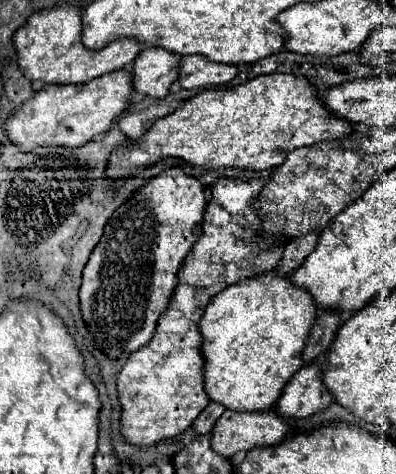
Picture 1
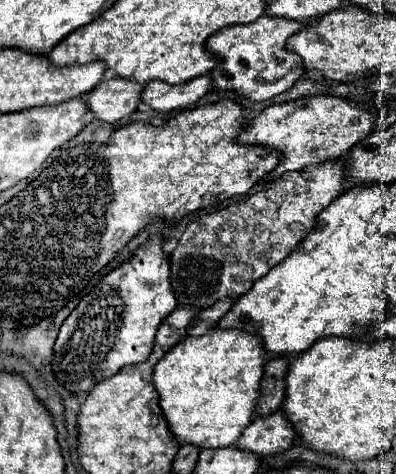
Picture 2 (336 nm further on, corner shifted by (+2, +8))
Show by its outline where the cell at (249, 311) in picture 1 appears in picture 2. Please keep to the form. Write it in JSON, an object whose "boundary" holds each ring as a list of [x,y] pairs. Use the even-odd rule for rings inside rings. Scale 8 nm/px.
{"boundary":[[[211,328],[205,336],[185,338],[173,346],[163,360],[153,368],[151,382],[159,394],[159,404],[167,426],[175,432],[175,440],[181,444],[191,444],[201,450],[205,448],[227,448],[241,436],[241,432],[251,424],[255,416],[255,400],[259,398],[259,380],[263,378],[265,350],[259,336],[247,334],[243,330],[219,330]]]}

